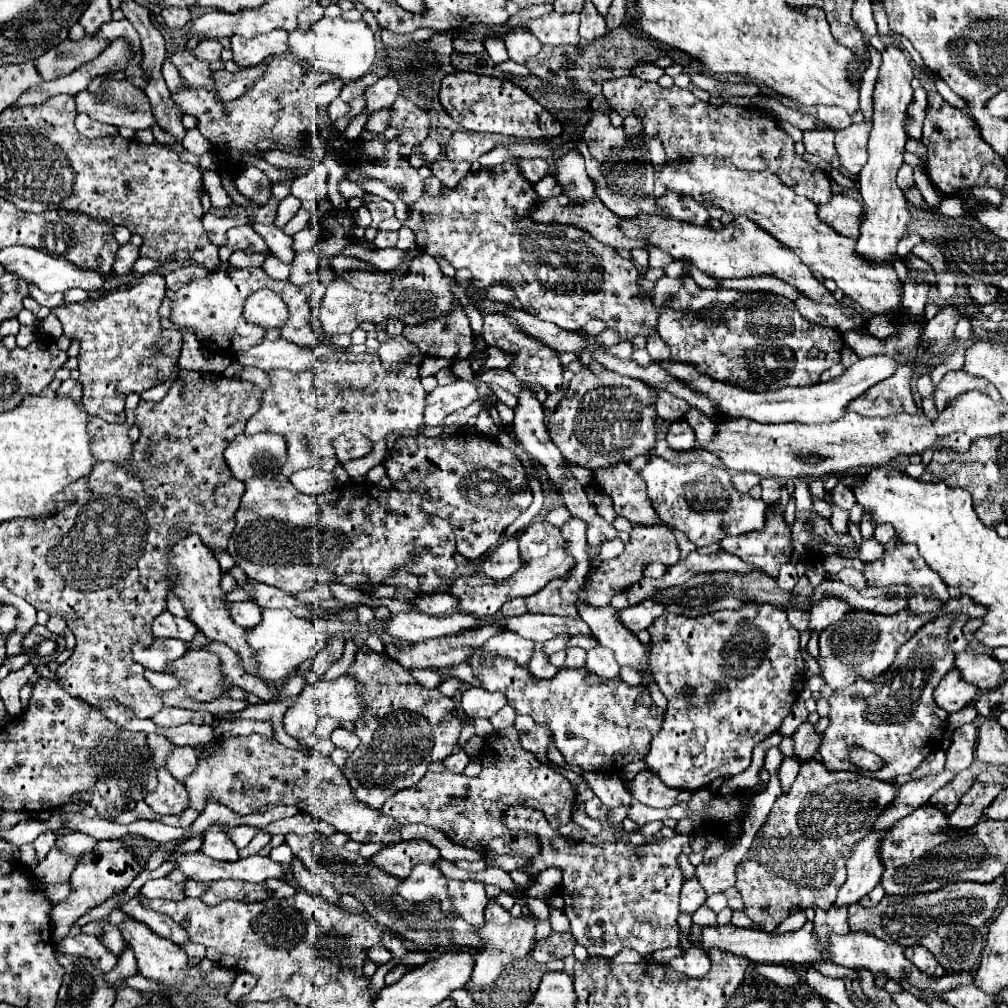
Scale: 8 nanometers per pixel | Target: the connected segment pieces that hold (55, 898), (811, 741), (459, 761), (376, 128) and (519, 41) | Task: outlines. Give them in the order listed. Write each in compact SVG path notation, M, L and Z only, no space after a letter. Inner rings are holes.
M62 884L47 885L45 889L45 895L55 904L63 901L69 893L69 886L62 886Z
M804 722L796 732L794 732L794 752L802 758L814 758L816 752L820 750L820 744L822 744L822 738L824 734L818 732L814 728L814 724L810 722Z
M454 752L452 756L448 756L448 760L442 760L442 762L444 762L446 770L450 770L454 774L460 774L460 772L464 772L466 764L470 762L470 756L464 754L464 752Z
M380 110L376 114L372 114L370 122L367 122L364 129L371 134L381 134L388 127L388 118L390 118L390 110Z
M512 32L512 36L504 38L504 44L508 48L510 60L516 64L526 64L526 60L536 56L542 48L542 44L534 36L528 36L528 32Z

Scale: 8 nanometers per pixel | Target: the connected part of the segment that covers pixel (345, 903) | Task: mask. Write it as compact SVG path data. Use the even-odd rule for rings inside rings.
M344 894L344 896L340 896L340 900L338 900L338 904L342 906L342 908L346 908L348 912L358 912L358 914L366 914L366 910L364 910L364 906L354 898L354 896L350 896L350 894Z

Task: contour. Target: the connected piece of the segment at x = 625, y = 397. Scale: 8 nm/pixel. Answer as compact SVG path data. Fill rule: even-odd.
M582 370L582 372L574 374L572 378L574 378L574 382L570 382L566 396L560 400L558 410L548 418L548 422L550 422L550 432L552 432L552 442L560 448L562 456L564 456L568 462L572 462L572 464L582 464L582 466L586 466L586 468L590 468L590 470L596 470L596 468L600 468L600 466L606 464L606 458L608 458L610 454L616 456L616 454L620 452L620 460L632 460L632 458L638 456L638 454L648 454L648 452L650 452L650 448L652 448L654 442L656 442L656 400L658 400L658 398L656 398L656 390L648 388L648 384L644 384L644 382L640 382L640 380L634 380L634 378L628 378L628 376L616 376L616 372L608 372L608 370L602 370L598 376L594 376L590 370Z

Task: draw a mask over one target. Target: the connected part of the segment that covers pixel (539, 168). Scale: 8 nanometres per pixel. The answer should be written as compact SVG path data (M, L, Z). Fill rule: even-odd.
M542 158L536 160L520 160L520 168L524 172L524 178L528 178L532 184L536 184L540 178L548 174L548 164Z

